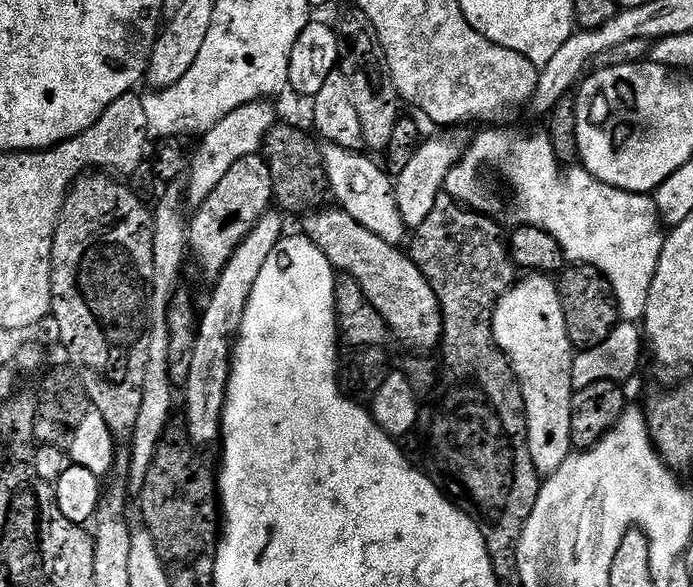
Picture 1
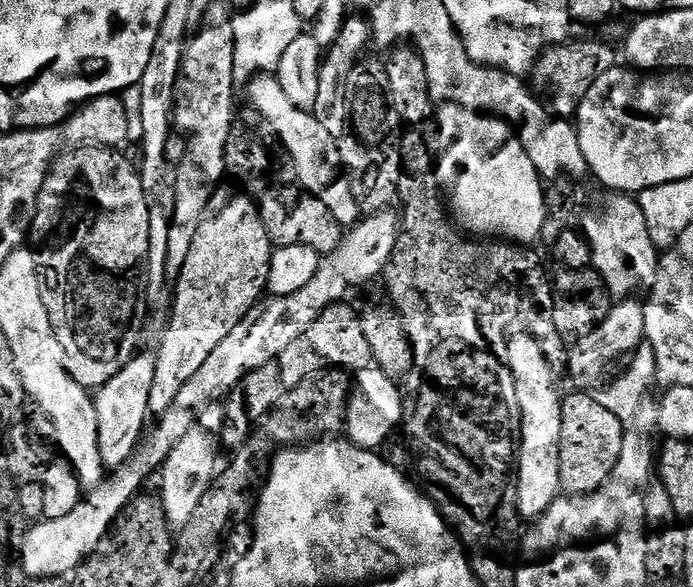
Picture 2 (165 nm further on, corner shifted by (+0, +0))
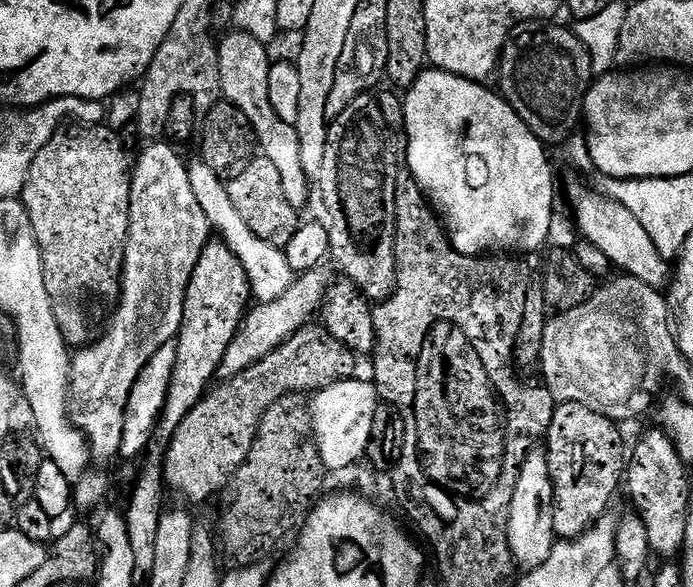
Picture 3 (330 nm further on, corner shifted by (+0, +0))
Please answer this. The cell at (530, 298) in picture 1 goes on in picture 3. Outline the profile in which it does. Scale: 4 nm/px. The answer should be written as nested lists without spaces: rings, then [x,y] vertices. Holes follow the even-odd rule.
[[[547,451],[530,452],[521,467],[514,500],[510,504],[507,534],[512,558],[524,570],[542,566],[546,558],[550,558],[552,547],[558,542],[554,530],[554,486],[550,478]]]

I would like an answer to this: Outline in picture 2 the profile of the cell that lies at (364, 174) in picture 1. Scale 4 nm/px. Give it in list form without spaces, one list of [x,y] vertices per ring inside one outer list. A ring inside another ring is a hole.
[[[261,74],[252,77],[246,85],[246,91],[256,107],[253,109],[271,131],[272,128],[276,131],[277,138],[284,143],[284,148],[296,167],[296,176],[300,179],[297,180],[299,187],[324,202],[326,210],[330,210],[330,214],[334,214],[334,218],[342,226],[355,225],[361,219],[362,213],[359,204],[356,203],[356,195],[352,193],[349,177],[341,172],[342,161],[337,137],[322,127],[322,122],[318,122],[318,118],[313,116],[311,111],[294,106],[294,102],[286,98],[286,90],[282,90],[275,75]]]

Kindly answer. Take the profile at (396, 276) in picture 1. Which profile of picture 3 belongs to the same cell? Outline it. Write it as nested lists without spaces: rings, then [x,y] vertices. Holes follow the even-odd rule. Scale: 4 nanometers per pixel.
[[[262,154],[257,155],[247,161],[231,179],[227,181],[227,185],[234,210],[242,214],[246,226],[250,226],[250,230],[254,230],[254,234],[258,234],[262,242],[270,242],[270,246],[283,250],[300,228],[302,217],[298,209],[290,206],[286,190],[282,190],[282,174],[278,174],[274,162],[270,162]]]

